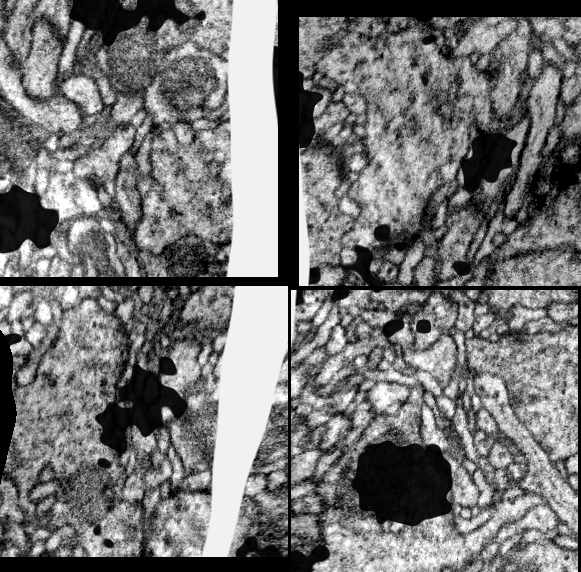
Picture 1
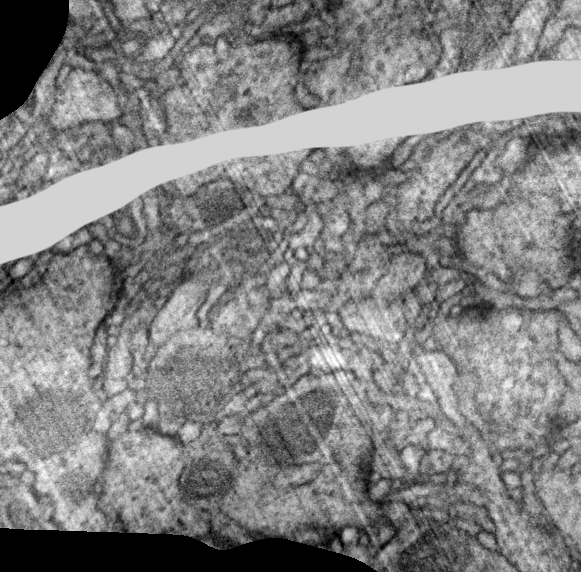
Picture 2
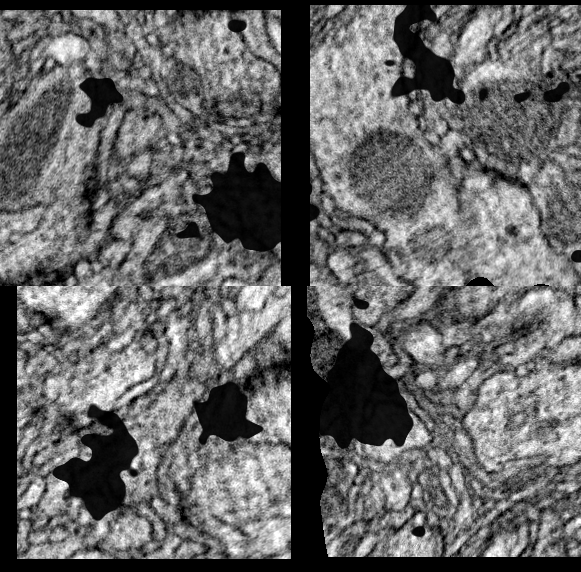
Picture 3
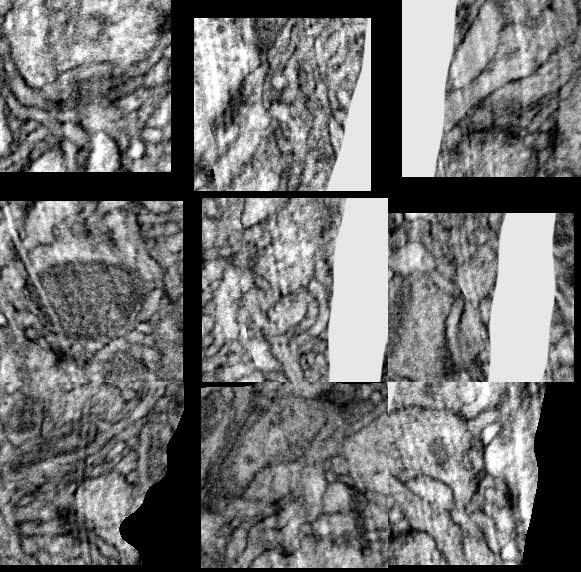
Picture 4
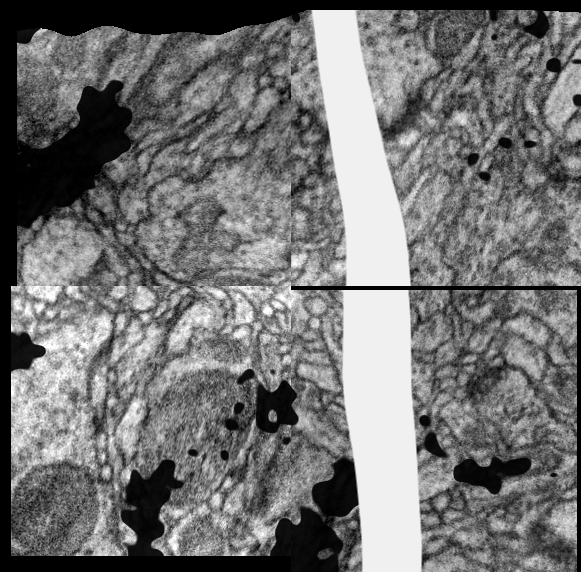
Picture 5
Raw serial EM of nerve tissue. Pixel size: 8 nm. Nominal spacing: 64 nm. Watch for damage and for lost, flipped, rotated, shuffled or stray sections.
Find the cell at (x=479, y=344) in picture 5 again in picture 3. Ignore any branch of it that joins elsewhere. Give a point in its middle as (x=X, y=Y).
(x=185, y=552)

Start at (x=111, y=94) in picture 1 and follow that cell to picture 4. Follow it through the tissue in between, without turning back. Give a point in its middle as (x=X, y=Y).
(x=238, y=509)

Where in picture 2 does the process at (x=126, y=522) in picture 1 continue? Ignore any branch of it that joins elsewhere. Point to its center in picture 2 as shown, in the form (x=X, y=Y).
(x=27, y=374)

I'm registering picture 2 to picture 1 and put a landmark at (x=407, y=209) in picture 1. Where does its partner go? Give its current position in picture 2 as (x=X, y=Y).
(x=377, y=147)

